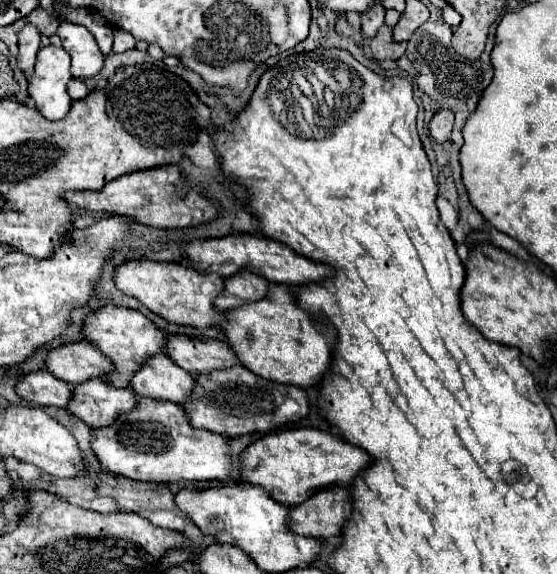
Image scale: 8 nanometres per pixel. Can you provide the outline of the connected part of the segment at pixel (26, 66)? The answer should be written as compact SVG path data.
M25 24L19 30L19 54L17 54L17 66L25 72L27 80L33 74L33 64L35 64L35 56L37 50L41 46L41 34L39 28L35 24Z

